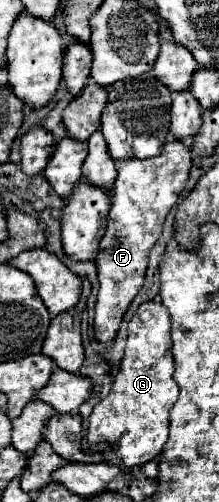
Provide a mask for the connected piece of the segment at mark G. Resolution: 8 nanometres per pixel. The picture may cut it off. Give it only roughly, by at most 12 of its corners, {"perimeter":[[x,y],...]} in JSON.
{"perimeter":[[142,302],[88,442],[154,460],[178,400],[170,314]]}

